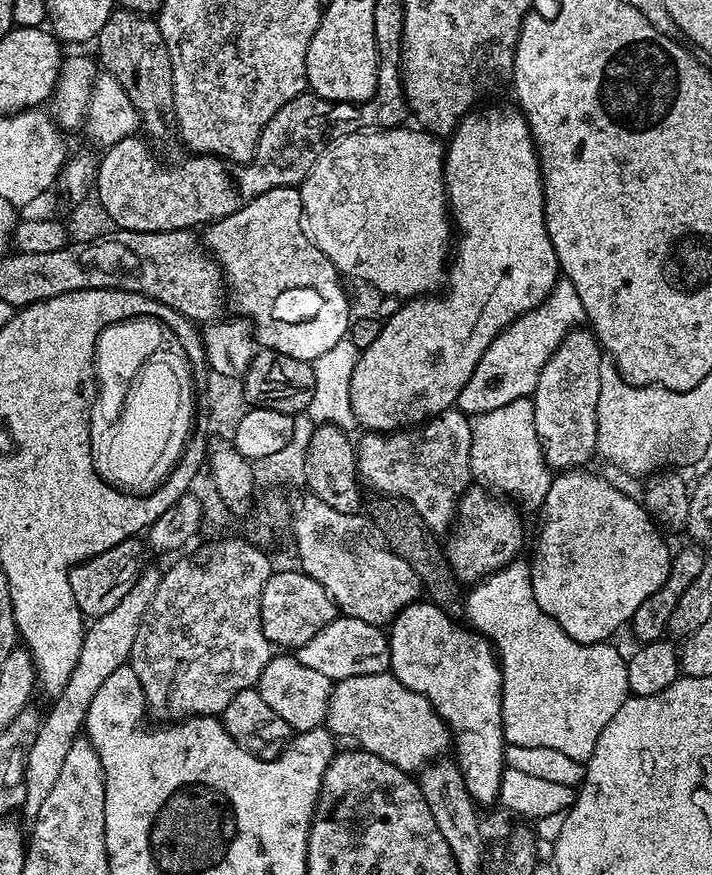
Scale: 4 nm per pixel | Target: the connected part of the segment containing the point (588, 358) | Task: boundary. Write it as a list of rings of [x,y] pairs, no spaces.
[[[580,326],[569,331],[563,342],[550,354],[546,366],[542,366],[536,379],[536,390],[530,399],[534,406],[534,426],[544,452],[544,463],[552,470],[576,470],[596,452],[596,411],[598,410],[598,386],[602,386],[600,370],[602,349],[599,340],[587,327]]]

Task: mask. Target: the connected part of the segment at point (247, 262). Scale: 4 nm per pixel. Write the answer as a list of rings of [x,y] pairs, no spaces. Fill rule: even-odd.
[[[299,187],[275,188],[274,190],[266,190],[266,194],[254,198],[249,204],[242,206],[242,210],[207,225],[205,232],[208,233],[205,234],[204,238],[202,236],[202,240],[212,260],[220,267],[222,280],[226,285],[227,303],[229,300],[236,307],[235,315],[247,320],[254,329],[255,343],[260,348],[278,350],[278,354],[290,354],[290,358],[311,362],[317,360],[321,354],[326,354],[326,350],[338,346],[338,342],[347,337],[350,315],[348,316],[348,298],[344,294],[343,286],[340,285],[340,280],[342,281],[341,273],[337,272],[336,267],[330,262],[330,258],[326,258],[326,254],[322,254],[322,250],[318,250],[318,246],[314,246],[314,242],[308,237],[308,233],[304,231],[303,219],[302,198],[300,197]]]

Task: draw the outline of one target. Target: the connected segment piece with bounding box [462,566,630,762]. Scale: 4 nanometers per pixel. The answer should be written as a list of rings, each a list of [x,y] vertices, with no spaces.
[[[516,567],[502,568],[479,581],[469,591],[473,592],[469,596],[467,593],[462,600],[462,612],[468,615],[467,623],[481,636],[488,637],[500,662],[504,739],[514,746],[555,749],[586,762],[594,754],[598,734],[602,734],[606,722],[618,714],[618,706],[629,698],[625,653],[620,653],[612,642],[583,644],[570,638],[570,634],[538,606],[532,589],[531,567]]]

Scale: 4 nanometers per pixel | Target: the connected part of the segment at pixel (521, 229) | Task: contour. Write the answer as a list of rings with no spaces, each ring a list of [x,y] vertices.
[[[484,108],[469,111],[456,126],[446,144],[446,155],[444,157],[444,182],[446,185],[446,195],[450,205],[451,215],[454,217],[454,224],[464,228],[464,237],[460,240],[460,249],[455,249],[454,259],[450,264],[450,275],[446,284],[449,284],[448,296],[441,300],[436,298],[412,298],[407,301],[405,308],[400,308],[387,321],[381,323],[378,338],[370,346],[366,346],[354,366],[354,378],[350,378],[350,406],[354,410],[354,418],[361,429],[370,432],[398,432],[407,430],[413,426],[419,426],[426,420],[431,420],[439,412],[445,412],[453,407],[458,398],[459,391],[468,382],[474,368],[482,358],[485,350],[491,342],[504,328],[514,323],[524,312],[529,312],[531,308],[539,306],[550,294],[553,285],[556,284],[561,275],[560,263],[554,254],[554,246],[550,242],[550,234],[546,230],[544,221],[544,179],[540,176],[540,160],[536,156],[536,143],[532,140],[532,135],[528,129],[528,123],[524,120],[524,113],[512,108]]]

